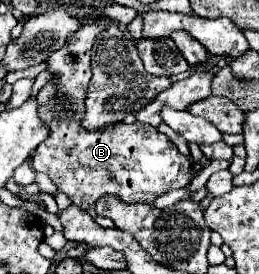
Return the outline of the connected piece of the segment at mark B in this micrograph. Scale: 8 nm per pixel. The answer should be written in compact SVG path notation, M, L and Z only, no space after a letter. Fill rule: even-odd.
M87 24L83 28L79 28L77 32L73 32L65 46L59 48L57 52L53 52L47 58L47 70L53 74L51 80L47 80L47 84L39 90L37 94L37 104L39 108L49 108L53 116L53 120L45 122L49 128L49 138L43 140L35 154L31 156L31 166L37 172L45 172L49 174L49 178L53 180L53 184L57 186L59 192L65 192L69 196L69 200L79 206L81 210L89 210L89 206L95 204L95 200L99 200L99 196L117 196L129 204L133 202L153 202L157 196L169 192L169 190L177 190L183 188L191 182L193 176L193 162L179 154L179 150L175 148L173 142L167 140L167 136L163 136L157 128L153 126L145 126L141 122L133 122L133 124L123 124L123 122L115 122L115 124L107 124L103 130L91 132L85 130L81 120L85 116L85 92L87 92L87 84L91 80L91 46L95 36L103 30L101 24Z

